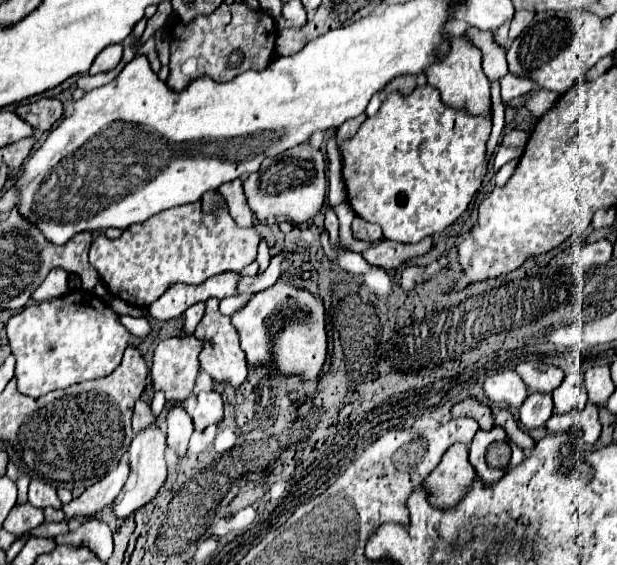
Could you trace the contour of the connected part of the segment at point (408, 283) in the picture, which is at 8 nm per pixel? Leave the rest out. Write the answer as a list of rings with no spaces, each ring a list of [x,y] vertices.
[[[406,266],[406,268],[402,270],[402,280],[400,280],[402,288],[404,288],[404,290],[410,290],[410,288],[414,288],[418,282],[420,282],[420,268],[418,268],[418,266]]]

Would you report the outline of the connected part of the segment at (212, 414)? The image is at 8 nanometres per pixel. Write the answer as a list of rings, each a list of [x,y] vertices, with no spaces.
[[[212,390],[212,392],[200,392],[198,396],[198,404],[192,412],[192,420],[194,420],[194,426],[204,430],[206,426],[210,424],[216,424],[222,420],[222,396],[218,390]]]

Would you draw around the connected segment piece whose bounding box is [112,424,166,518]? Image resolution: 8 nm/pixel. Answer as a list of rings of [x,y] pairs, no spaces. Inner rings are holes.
[[[150,424],[148,428],[140,430],[140,432],[134,436],[134,440],[132,440],[132,444],[130,444],[130,450],[128,450],[128,456],[130,456],[130,466],[132,466],[132,470],[136,472],[136,480],[134,480],[132,486],[128,486],[128,488],[120,494],[118,502],[112,506],[112,510],[114,510],[114,514],[116,514],[118,518],[124,518],[124,516],[132,514],[134,510],[138,510],[140,506],[148,504],[148,502],[158,494],[158,490],[162,488],[162,484],[164,484],[164,480],[166,480],[164,448],[166,448],[166,434],[162,432],[162,428],[160,428],[158,424]]]

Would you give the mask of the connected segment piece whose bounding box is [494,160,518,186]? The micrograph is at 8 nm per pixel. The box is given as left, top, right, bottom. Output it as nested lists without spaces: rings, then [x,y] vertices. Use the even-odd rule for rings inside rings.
[[[516,160],[514,162],[508,162],[508,164],[504,164],[500,170],[498,170],[498,174],[494,176],[494,180],[496,180],[496,186],[504,186],[508,180],[510,180],[510,176],[514,174],[514,170],[516,170]]]

